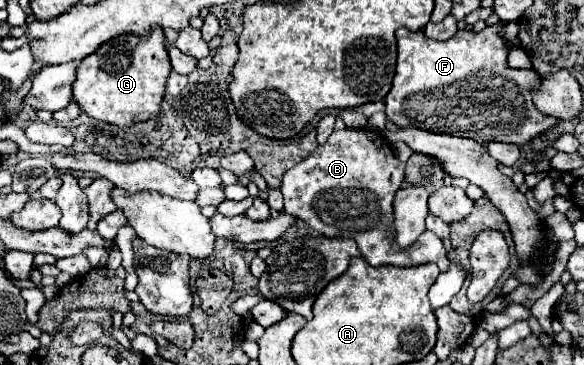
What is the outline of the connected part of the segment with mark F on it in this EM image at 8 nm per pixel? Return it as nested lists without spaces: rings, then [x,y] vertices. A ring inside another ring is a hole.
[[[502,24],[488,26],[480,32],[466,28],[456,32],[448,42],[438,42],[422,30],[412,32],[400,28],[396,32],[396,74],[384,98],[388,120],[400,128],[416,126],[428,132],[480,140],[480,144],[512,142],[518,146],[558,126],[556,118],[544,116],[532,102],[532,92],[540,88],[540,76],[534,70],[508,66],[506,48],[498,38],[500,30]]]

